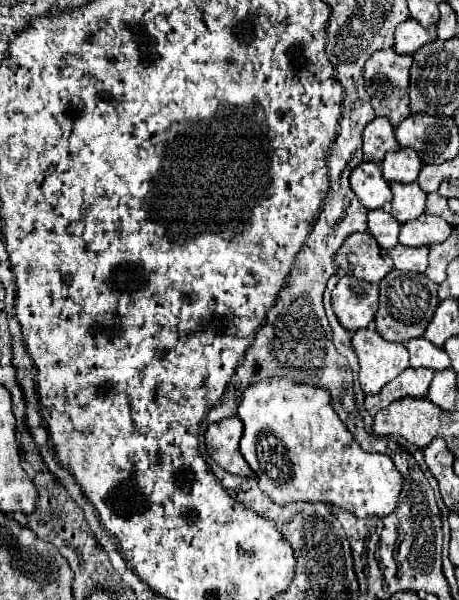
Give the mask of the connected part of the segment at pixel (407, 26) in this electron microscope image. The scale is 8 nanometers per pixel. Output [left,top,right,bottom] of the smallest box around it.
[393,19,437,55]

